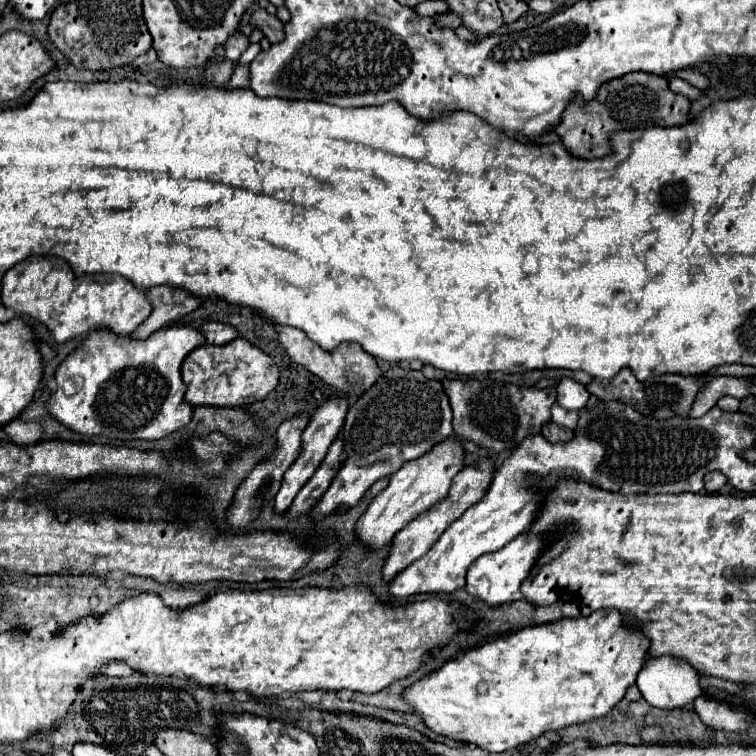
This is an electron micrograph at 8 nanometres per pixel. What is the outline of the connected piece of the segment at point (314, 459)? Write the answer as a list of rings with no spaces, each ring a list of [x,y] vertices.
[[[331,398],[331,400],[327,400],[323,406],[317,408],[317,412],[315,412],[313,418],[309,420],[307,428],[303,430],[303,438],[301,438],[301,440],[303,440],[301,454],[299,454],[299,458],[291,464],[291,468],[285,472],[285,476],[283,476],[283,484],[281,484],[281,490],[279,490],[277,496],[275,496],[275,506],[273,506],[275,514],[285,512],[285,510],[291,506],[293,498],[297,496],[297,492],[299,492],[299,490],[305,486],[305,482],[315,474],[315,470],[319,468],[321,460],[325,458],[329,446],[333,444],[333,438],[335,438],[337,432],[341,430],[343,420],[345,420],[345,414],[347,414],[347,404],[345,404],[345,400],[337,400],[337,398]]]

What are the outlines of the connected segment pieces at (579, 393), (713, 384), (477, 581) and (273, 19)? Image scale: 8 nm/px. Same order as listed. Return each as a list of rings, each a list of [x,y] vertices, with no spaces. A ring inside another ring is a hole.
[[[563,378],[557,386],[557,402],[565,408],[565,410],[581,410],[587,400],[589,400],[589,392],[585,390],[583,384],[571,380],[571,378]]]
[[[715,376],[709,380],[709,386],[705,388],[705,394],[701,394],[701,398],[697,398],[697,402],[693,404],[693,414],[691,416],[701,416],[705,414],[711,406],[715,406],[715,402],[729,394],[735,398],[745,398],[751,394],[753,388],[753,380],[751,378],[735,378],[735,376]]]
[[[519,534],[499,552],[483,554],[481,558],[477,558],[477,562],[473,566],[469,566],[469,570],[467,570],[467,584],[465,584],[467,594],[471,594],[475,600],[485,602],[487,606],[501,606],[507,602],[521,600],[523,594],[521,594],[519,586],[527,578],[529,570],[533,568],[533,562],[545,548],[547,540],[549,538],[541,536],[541,534]]]
[[[261,8],[251,16],[251,24],[255,28],[259,28],[269,38],[271,44],[277,44],[277,42],[285,40],[285,26],[283,26],[283,22],[277,16],[271,16],[271,14],[267,14]]]

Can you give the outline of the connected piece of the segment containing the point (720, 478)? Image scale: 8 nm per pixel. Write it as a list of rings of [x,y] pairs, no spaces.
[[[709,472],[707,476],[705,476],[705,490],[707,492],[719,492],[723,486],[725,486],[725,476],[723,474],[719,474],[719,472]]]

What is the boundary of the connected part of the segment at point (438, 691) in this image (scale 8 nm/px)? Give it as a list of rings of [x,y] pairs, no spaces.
[[[599,610],[589,616],[561,618],[551,624],[527,626],[513,634],[483,642],[443,666],[431,670],[421,680],[403,690],[405,704],[419,714],[435,734],[477,744],[487,752],[505,752],[519,744],[531,742],[549,730],[571,724],[583,724],[605,716],[625,694],[643,668],[645,642],[625,630],[617,610]]]

